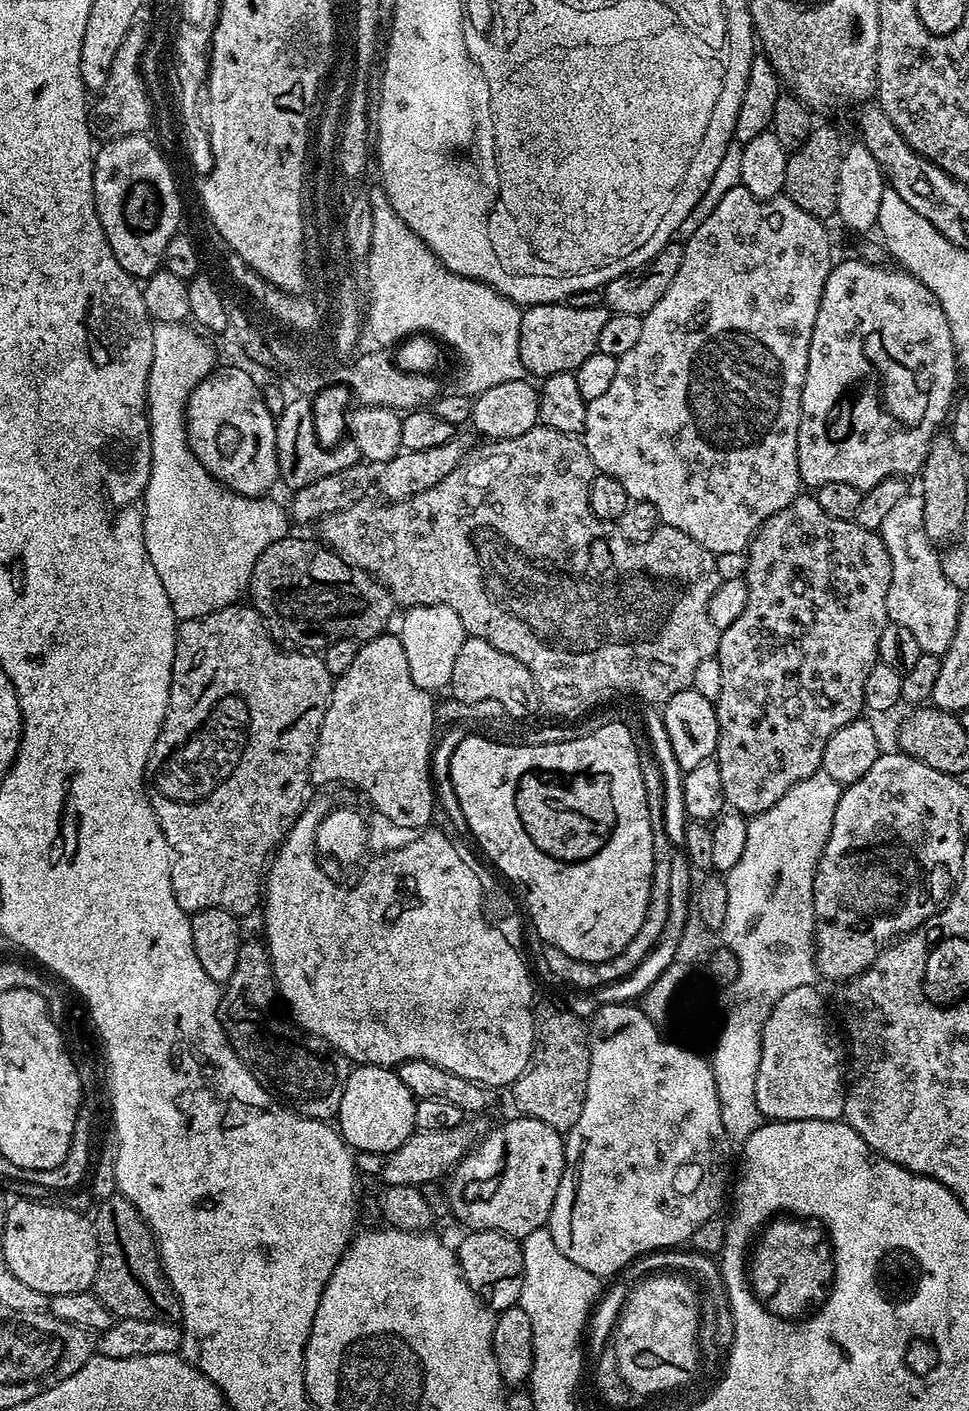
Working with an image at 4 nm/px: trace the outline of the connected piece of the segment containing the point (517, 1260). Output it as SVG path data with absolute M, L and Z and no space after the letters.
M472 1230L468 1237L458 1247L462 1274L474 1290L480 1301L487 1304L493 1313L513 1307L522 1294L522 1278L524 1277L524 1263L522 1262L521 1241L514 1236L507 1236L501 1232L482 1232Z

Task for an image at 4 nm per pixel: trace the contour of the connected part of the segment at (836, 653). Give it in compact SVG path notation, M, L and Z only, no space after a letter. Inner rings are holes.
M812 494L796 496L790 506L782 506L778 514L770 517L752 537L752 542L746 549L747 556L748 565L744 568L744 580L748 583L748 597L744 600L744 609L729 622L728 629L725 627L721 631L714 657L714 664L720 667L720 693L714 696L720 727L714 759L722 774L725 805L731 811L751 818L770 810L770 806L774 806L774 802L778 802L778 798L785 796L791 788L798 786L798 782L821 771L820 763L828 739L865 711L866 674L870 674L870 670L878 662L878 638L882 638L882 630L890 623L886 610L886 594L890 590L892 567L890 554L879 531L864 528L855 520L830 518L830 514L826 514L826 510L818 506L815 495Z

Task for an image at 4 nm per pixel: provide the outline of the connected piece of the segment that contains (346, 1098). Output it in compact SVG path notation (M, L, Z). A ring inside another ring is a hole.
M379 1064L353 1067L342 1094L338 1131L349 1149L356 1152L393 1152L417 1131L414 1122L416 1102L416 1097L410 1094L410 1090L406 1090L406 1086L402 1086L402 1078L398 1078L391 1067Z

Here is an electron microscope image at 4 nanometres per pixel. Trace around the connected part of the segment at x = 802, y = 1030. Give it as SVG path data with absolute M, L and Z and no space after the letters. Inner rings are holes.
M816 984L798 986L790 994L782 994L766 1018L760 1037L760 1061L756 1075L758 1110L769 1121L781 1120L838 1120L844 1114L846 1095L846 1040L828 1017L824 996Z

